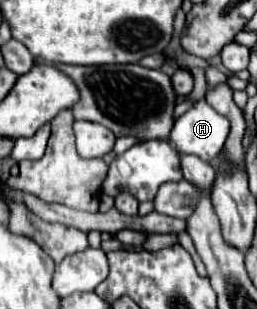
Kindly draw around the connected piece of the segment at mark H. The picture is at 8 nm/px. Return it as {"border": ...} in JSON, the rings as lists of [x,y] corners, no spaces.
{"border":[[[200,99],[190,111],[176,119],[170,133],[170,143],[174,143],[180,153],[196,155],[208,163],[222,151],[228,129],[228,119]]]}

